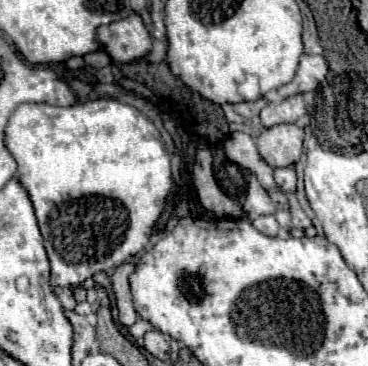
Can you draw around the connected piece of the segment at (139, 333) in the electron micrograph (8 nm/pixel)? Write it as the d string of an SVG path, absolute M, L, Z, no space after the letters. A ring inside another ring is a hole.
M138 318L130 328L128 328L128 332L136 338L136 340L140 340L148 330L152 330L154 326L148 322L148 320L144 320L144 318Z

